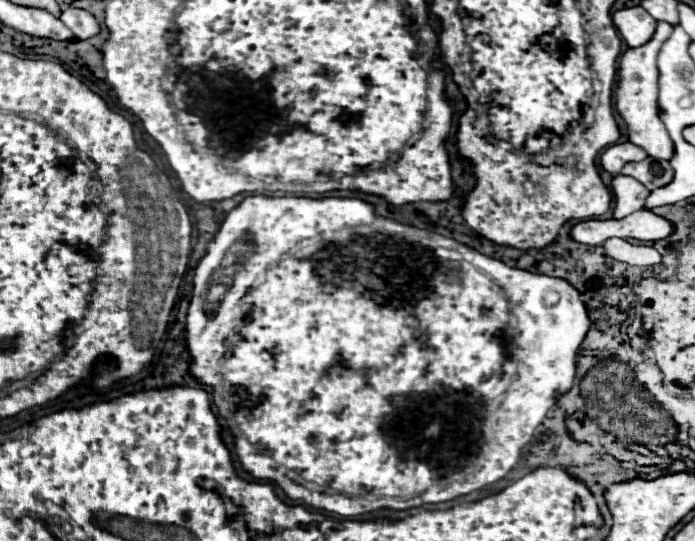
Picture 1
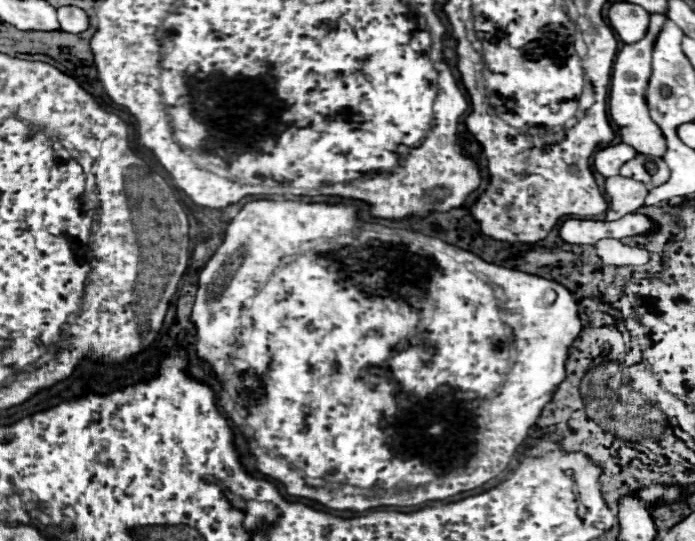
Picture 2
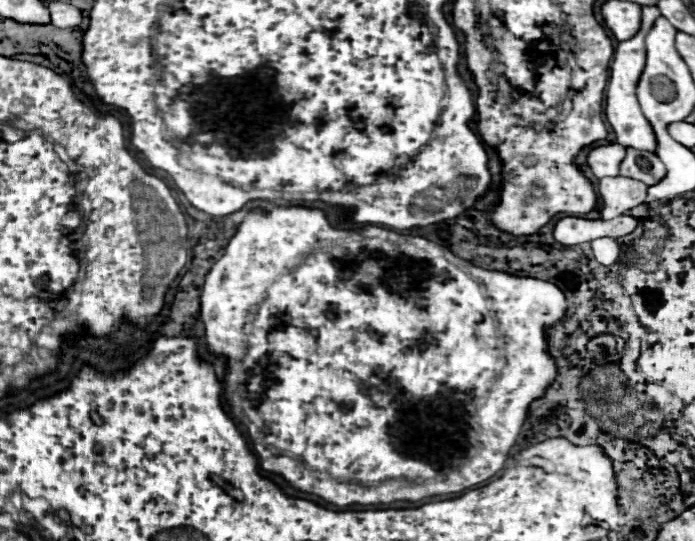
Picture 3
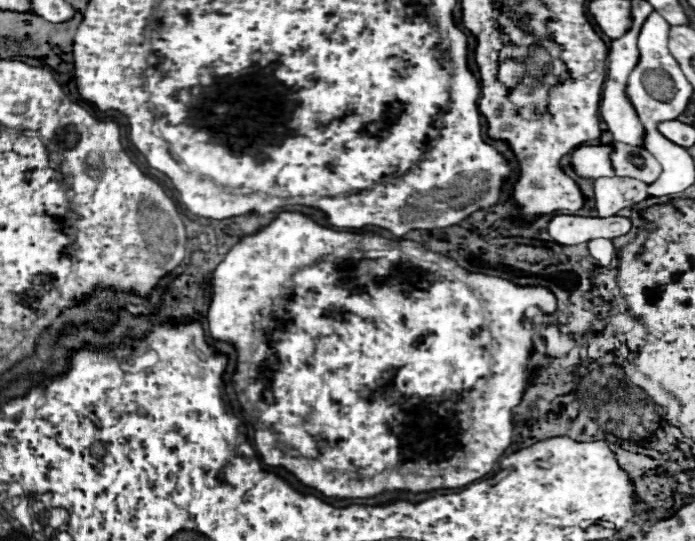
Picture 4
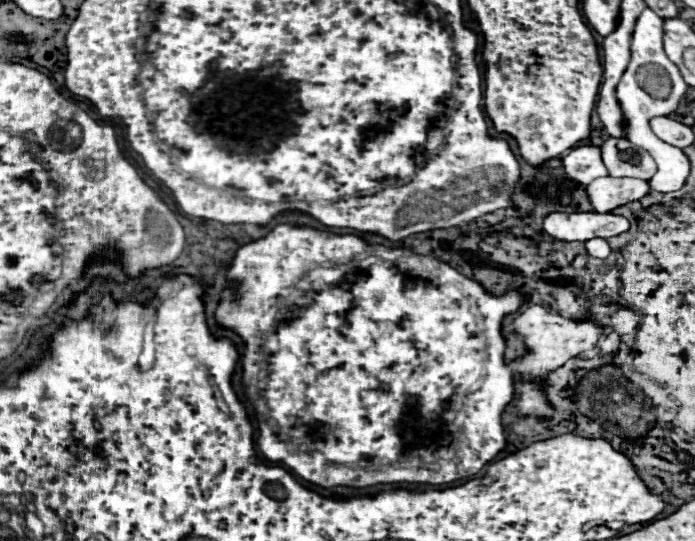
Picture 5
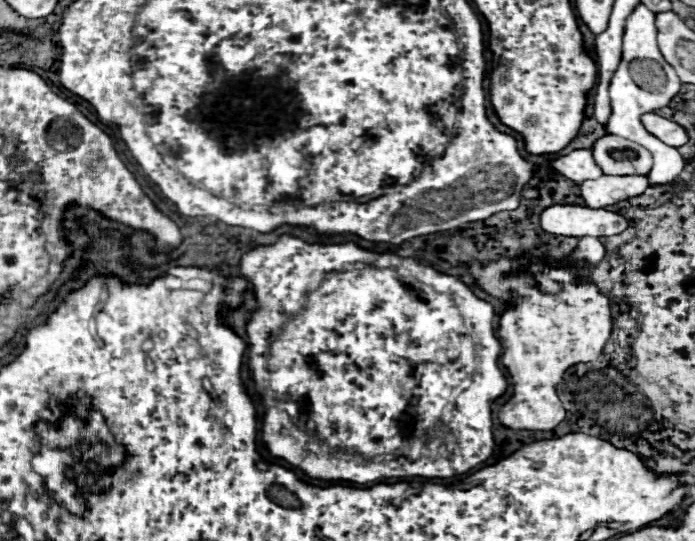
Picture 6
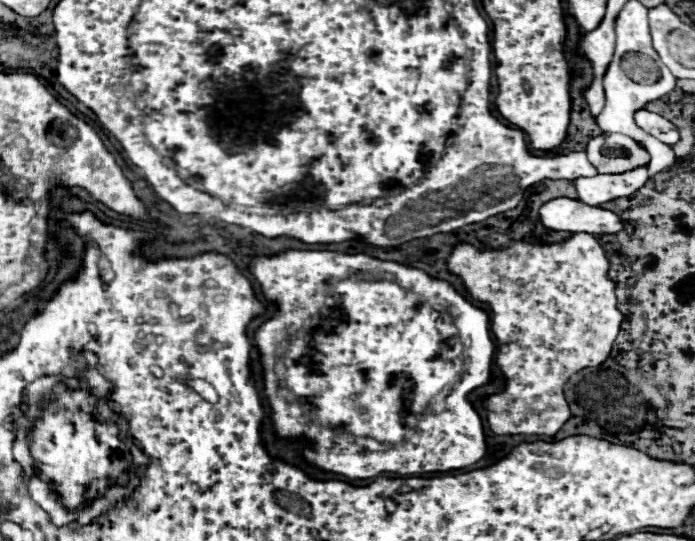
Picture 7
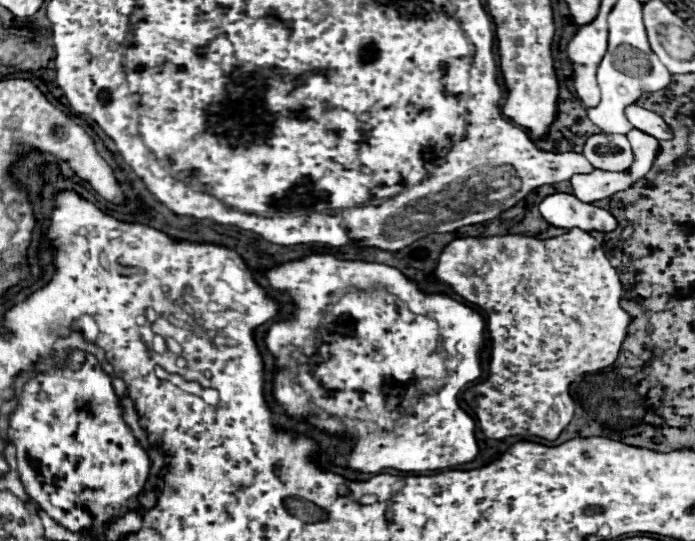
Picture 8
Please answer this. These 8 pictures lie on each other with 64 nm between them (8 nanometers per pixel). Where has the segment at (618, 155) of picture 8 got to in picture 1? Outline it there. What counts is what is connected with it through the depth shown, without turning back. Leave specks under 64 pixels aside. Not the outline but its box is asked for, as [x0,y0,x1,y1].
[622,158,674,190]

